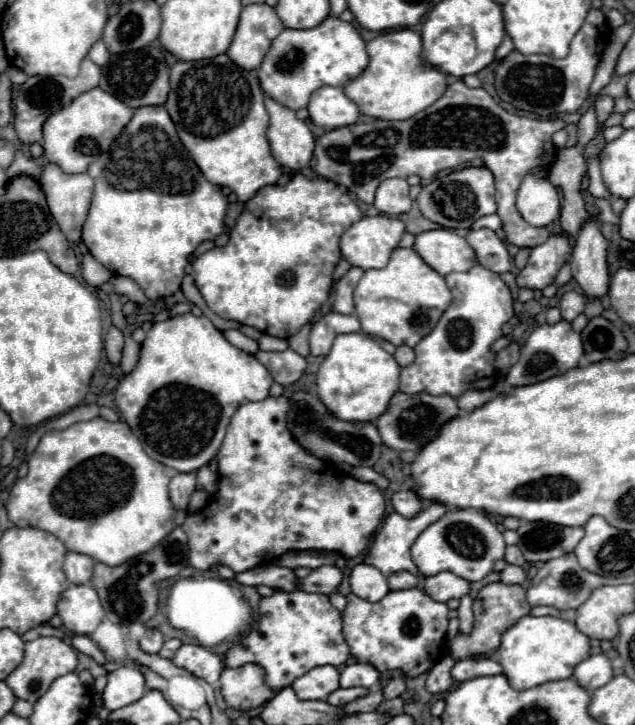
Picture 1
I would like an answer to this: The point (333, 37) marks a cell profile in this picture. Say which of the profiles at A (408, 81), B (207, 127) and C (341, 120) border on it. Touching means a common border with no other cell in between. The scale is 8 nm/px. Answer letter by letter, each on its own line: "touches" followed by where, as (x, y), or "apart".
A: touches (363, 69)
B: touches (260, 84)
C: touches (318, 88)

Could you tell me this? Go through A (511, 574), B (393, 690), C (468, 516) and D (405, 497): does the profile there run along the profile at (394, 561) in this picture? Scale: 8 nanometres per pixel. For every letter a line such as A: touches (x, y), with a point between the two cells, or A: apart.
A: apart
B: apart
C: touches (416, 539)
D: touches (404, 515)

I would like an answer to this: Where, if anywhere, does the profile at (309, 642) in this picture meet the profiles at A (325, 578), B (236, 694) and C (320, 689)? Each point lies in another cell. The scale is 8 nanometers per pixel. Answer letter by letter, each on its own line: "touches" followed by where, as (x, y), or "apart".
A: touches (320, 593)
B: touches (256, 665)
C: touches (311, 669)

